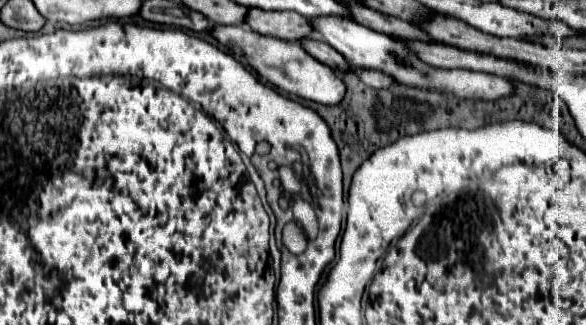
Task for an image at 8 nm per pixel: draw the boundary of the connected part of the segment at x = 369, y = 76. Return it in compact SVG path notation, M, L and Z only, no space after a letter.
M359 70L359 78L363 84L371 88L389 88L393 84L393 78L389 78L387 74L375 72L375 70Z

